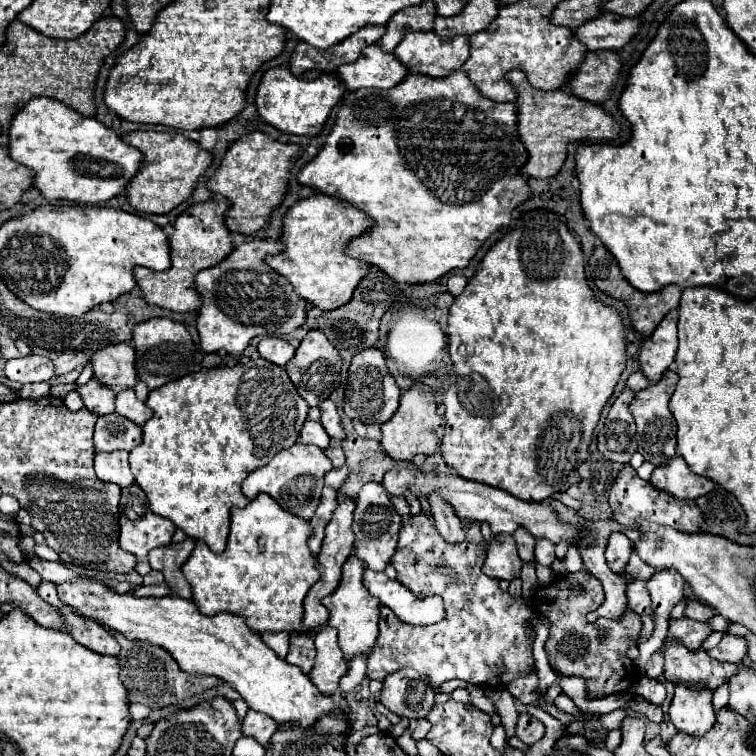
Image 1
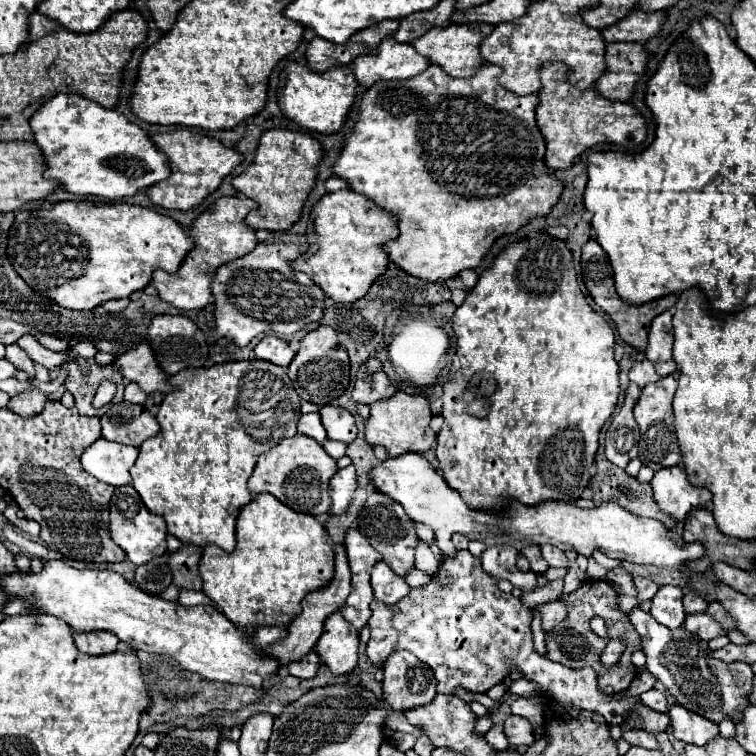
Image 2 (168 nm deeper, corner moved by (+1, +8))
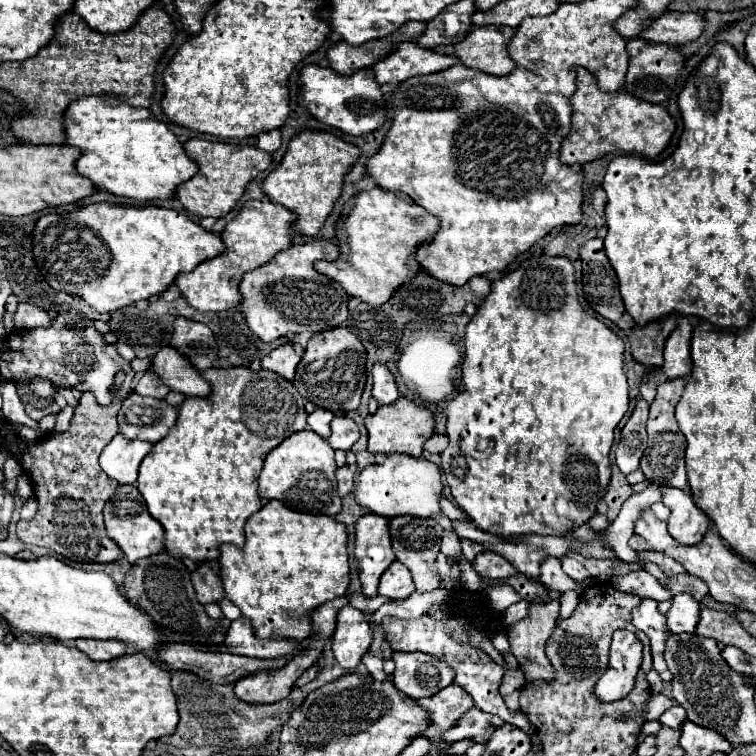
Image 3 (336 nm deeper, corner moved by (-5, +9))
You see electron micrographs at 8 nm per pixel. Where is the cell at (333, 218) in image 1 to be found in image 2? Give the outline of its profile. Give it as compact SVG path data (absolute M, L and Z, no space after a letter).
M342 188L338 192L324 194L314 204L306 230L306 258L300 256L290 264L294 270L308 274L336 304L352 304L362 298L370 284L386 270L388 256L382 246L396 236L398 226L388 212L378 208L366 196L350 188Z

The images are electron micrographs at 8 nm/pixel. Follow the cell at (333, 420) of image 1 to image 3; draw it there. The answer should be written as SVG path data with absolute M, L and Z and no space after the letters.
M334 417L332 421L332 435L328 443L332 449L348 451L358 441L358 427L350 417Z

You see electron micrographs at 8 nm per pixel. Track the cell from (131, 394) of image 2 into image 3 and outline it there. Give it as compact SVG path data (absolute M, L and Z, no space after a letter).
M154 371L144 373L144 377L136 383L136 393L140 393L140 395L150 395L150 397L162 399L162 397L166 397L168 391L170 389L164 387L164 383L160 381L160 377L156 377Z

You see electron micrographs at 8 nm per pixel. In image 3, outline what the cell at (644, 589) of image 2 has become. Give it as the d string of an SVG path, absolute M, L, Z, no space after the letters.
M642 569L634 571L634 573L628 573L628 575L612 577L610 583L616 589L622 589L624 593L634 593L638 597L648 597L648 599L654 599L654 601L666 601L666 599L672 597L670 591L660 587L658 581L650 573L646 573Z

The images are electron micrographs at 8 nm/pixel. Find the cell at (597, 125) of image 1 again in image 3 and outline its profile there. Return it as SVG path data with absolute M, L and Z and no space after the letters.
M578 81L576 93L570 97L574 107L572 133L562 145L560 159L566 165L584 165L594 159L600 159L612 151L636 153L642 157L658 157L668 145L676 131L676 123L666 111L666 107L640 101L630 93L604 93L594 85L582 85Z

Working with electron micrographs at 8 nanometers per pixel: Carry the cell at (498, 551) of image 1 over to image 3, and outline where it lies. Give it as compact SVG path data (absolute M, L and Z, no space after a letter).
M484 551L476 555L472 561L472 567L480 577L490 577L490 579L502 579L502 577L510 577L518 573L504 557L492 551Z

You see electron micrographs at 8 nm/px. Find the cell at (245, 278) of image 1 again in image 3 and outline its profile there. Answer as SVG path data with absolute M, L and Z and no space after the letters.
M312 239L310 243L304 245L292 245L286 251L280 251L268 265L262 265L250 273L246 273L242 277L240 283L240 291L242 291L242 303L240 303L240 311L244 313L248 327L266 343L284 337L284 335L292 335L292 333L304 333L304 331L312 331L312 333L320 333L326 329L334 329L340 323L344 323L348 319L348 301L350 295L344 291L344 287L332 279L328 279L326 275L320 275L314 269L314 263L324 259L324 261L334 261L340 255L340 249L334 241L328 239Z

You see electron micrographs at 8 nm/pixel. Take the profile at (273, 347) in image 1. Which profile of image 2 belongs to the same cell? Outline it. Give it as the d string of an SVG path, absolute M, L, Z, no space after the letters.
M266 336L262 338L256 348L254 348L254 354L256 358L262 358L262 360L268 360L272 364L278 364L282 368L286 368L292 358L294 358L294 350L288 346L288 342L276 338L276 336Z

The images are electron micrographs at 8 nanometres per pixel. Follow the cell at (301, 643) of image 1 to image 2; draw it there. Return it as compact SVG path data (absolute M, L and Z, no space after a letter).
M310 650L310 654L306 654L306 658L300 658L298 662L290 662L288 664L288 672L296 678L312 678L318 670L318 654L314 650Z

